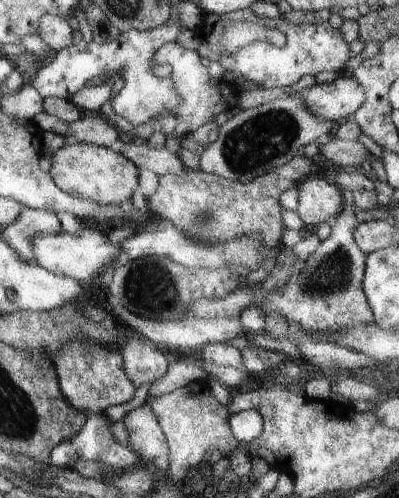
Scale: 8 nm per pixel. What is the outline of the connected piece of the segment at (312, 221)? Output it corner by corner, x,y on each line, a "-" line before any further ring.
316,172
296,186
300,196
294,212
306,228
316,228
320,222
332,222
342,212
342,190
332,184
324,174

